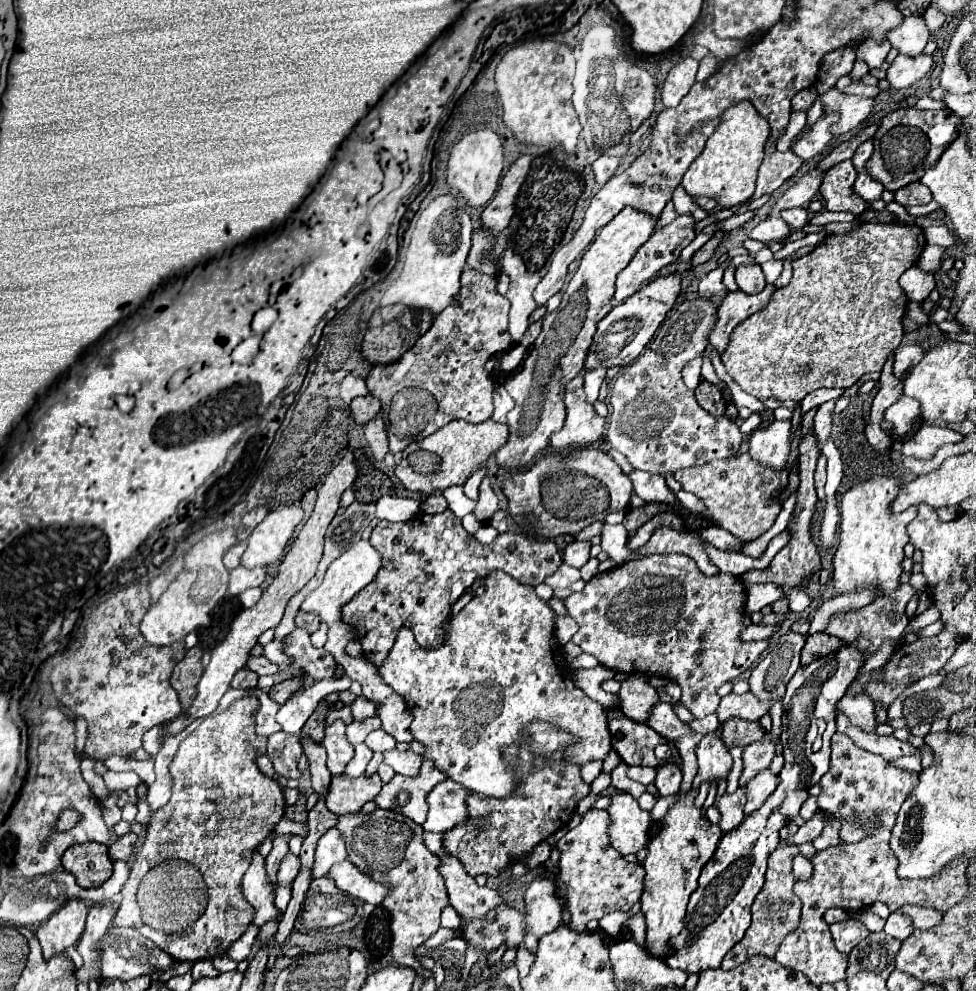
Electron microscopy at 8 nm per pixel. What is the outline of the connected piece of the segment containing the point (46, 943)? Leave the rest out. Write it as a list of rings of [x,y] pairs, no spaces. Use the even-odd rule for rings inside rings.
[[[72,898],[36,930],[44,958],[62,954],[66,948],[74,946],[80,940],[84,932],[86,914],[86,904],[80,898]]]

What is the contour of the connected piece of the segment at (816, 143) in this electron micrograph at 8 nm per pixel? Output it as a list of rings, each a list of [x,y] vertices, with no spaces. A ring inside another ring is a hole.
[[[824,112],[812,126],[806,126],[792,144],[792,152],[802,160],[810,160],[820,154],[832,138],[830,126],[838,120],[836,112]]]

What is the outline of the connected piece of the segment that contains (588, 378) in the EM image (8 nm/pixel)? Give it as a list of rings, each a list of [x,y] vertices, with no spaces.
[[[598,366],[594,370],[584,370],[582,376],[584,376],[584,390],[586,390],[586,396],[588,396],[588,402],[596,402],[600,384],[602,384],[602,380],[606,376],[606,368]]]

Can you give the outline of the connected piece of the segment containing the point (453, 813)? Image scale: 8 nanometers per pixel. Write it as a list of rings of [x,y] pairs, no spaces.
[[[450,778],[436,784],[428,794],[428,818],[422,824],[428,832],[448,832],[466,818],[466,796],[470,792]]]

